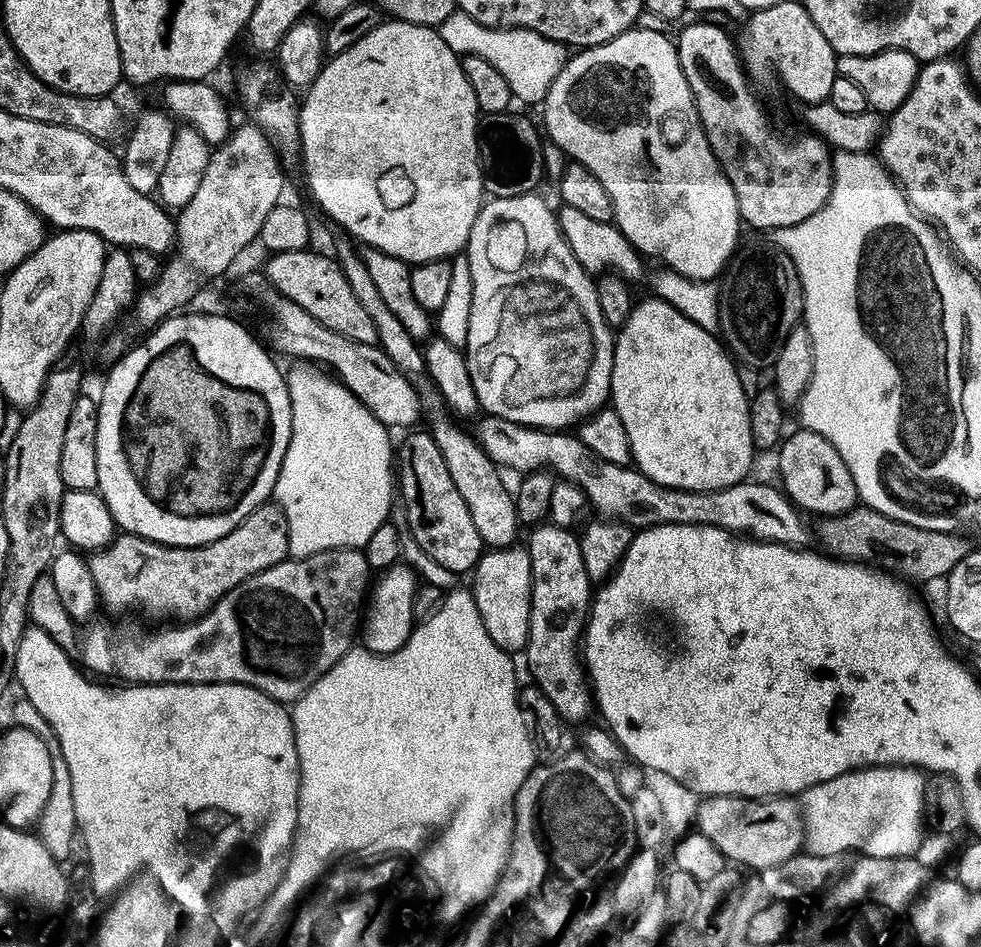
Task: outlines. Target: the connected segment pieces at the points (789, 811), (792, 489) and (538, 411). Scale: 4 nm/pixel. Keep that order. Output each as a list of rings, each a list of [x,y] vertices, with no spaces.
[[[706,796],[699,801],[694,824],[725,858],[745,864],[748,870],[778,866],[801,855],[804,848],[804,810],[801,801],[791,796]]]
[[[801,427],[799,431],[789,431],[778,448],[781,480],[779,483],[784,495],[805,513],[813,512],[813,517],[816,518],[837,516],[857,507],[858,497],[854,478],[850,470],[846,470],[842,454],[838,454],[838,450],[834,450],[834,446],[830,446],[830,442],[822,438],[822,434],[811,432],[805,427]]]
[[[535,191],[520,197],[489,199],[480,205],[478,218],[474,218],[474,230],[470,230],[466,249],[473,283],[473,302],[470,305],[469,336],[466,345],[470,382],[474,382],[474,394],[478,394],[481,409],[489,416],[506,418],[511,424],[524,424],[528,428],[568,430],[595,415],[609,403],[612,395],[612,349],[614,332],[608,327],[598,306],[596,280],[574,258],[572,247],[560,229],[557,213]]]

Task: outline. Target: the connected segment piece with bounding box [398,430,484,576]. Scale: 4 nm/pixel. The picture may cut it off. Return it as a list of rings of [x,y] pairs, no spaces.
[[[412,430],[407,433],[408,436],[404,441],[399,441],[398,444],[398,496],[404,499],[404,520],[408,523],[406,528],[407,535],[412,536],[416,542],[418,542],[419,548],[430,558],[434,559],[434,562],[438,562],[440,566],[445,566],[446,569],[455,573],[457,576],[463,575],[463,572],[469,573],[480,559],[483,550],[484,543],[478,534],[478,529],[474,526],[474,521],[470,519],[470,510],[466,510],[466,502],[462,502],[462,494],[458,494],[458,486],[454,486],[454,478],[450,478],[450,470],[446,470],[446,458],[442,458],[442,450],[438,450],[438,442],[434,442],[431,431],[424,430],[424,432],[416,432],[420,430]]]

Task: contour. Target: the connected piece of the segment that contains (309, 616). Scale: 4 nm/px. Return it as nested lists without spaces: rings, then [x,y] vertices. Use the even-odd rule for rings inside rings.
[[[327,548],[325,552],[316,552],[313,556],[301,556],[299,558],[289,558],[278,562],[274,566],[270,566],[266,570],[262,570],[258,574],[254,574],[250,578],[246,578],[246,582],[242,582],[238,586],[234,586],[234,590],[230,590],[221,600],[216,602],[213,608],[208,609],[203,616],[196,617],[195,620],[187,622],[168,622],[165,628],[152,628],[147,632],[138,624],[124,624],[121,628],[116,628],[112,632],[112,628],[108,624],[96,624],[92,622],[87,625],[85,632],[79,632],[77,621],[70,618],[70,614],[66,614],[66,606],[62,606],[62,601],[58,599],[58,590],[54,590],[54,582],[51,575],[45,574],[38,578],[38,582],[34,582],[34,590],[30,594],[30,602],[28,603],[28,614],[31,623],[37,629],[46,630],[46,634],[50,634],[50,638],[54,638],[54,642],[58,642],[58,646],[62,646],[69,656],[76,658],[80,656],[84,662],[83,667],[89,673],[95,674],[100,678],[108,678],[104,676],[116,675],[120,682],[133,684],[245,684],[251,688],[256,688],[262,694],[266,694],[270,698],[281,702],[295,702],[299,700],[300,695],[306,691],[322,674],[326,674],[326,670],[330,670],[330,666],[334,666],[334,662],[338,662],[348,653],[349,648],[353,647],[354,637],[358,632],[358,625],[362,620],[362,609],[366,604],[366,593],[370,588],[370,569],[363,551],[355,548]]]

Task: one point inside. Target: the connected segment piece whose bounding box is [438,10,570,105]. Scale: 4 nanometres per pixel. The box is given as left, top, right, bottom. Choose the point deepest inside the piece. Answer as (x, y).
(528, 61)

